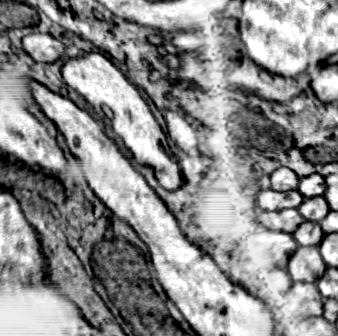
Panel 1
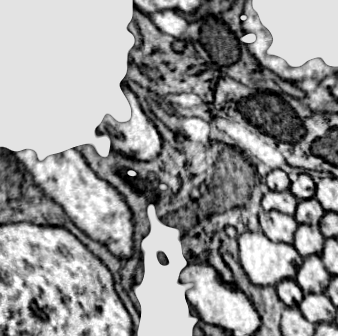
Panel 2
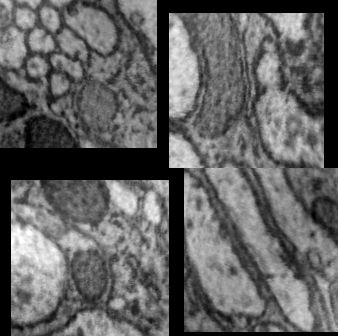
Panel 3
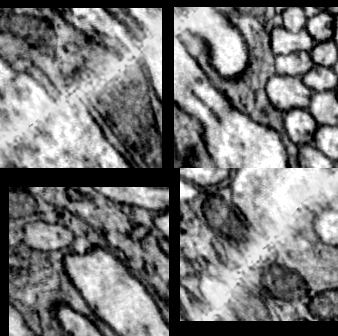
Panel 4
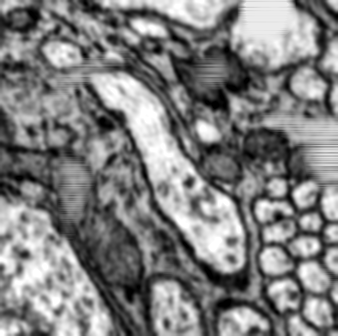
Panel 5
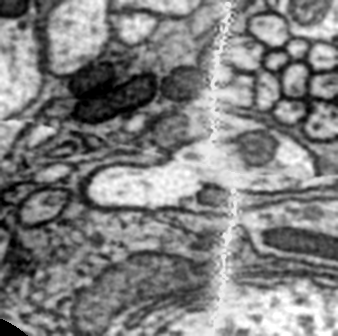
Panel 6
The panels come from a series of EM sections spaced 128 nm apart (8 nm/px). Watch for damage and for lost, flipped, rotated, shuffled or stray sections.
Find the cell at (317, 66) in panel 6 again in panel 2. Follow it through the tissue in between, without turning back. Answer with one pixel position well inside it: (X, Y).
(337, 258)

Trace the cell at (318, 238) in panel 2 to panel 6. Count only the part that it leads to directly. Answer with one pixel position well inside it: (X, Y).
(295, 76)

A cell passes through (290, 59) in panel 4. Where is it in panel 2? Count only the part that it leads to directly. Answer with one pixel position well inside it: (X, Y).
(277, 226)

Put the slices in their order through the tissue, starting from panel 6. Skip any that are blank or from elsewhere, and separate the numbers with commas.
6, 5, 4, 1, 3, 2

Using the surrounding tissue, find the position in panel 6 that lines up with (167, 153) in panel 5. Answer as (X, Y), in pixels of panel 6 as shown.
(167, 178)

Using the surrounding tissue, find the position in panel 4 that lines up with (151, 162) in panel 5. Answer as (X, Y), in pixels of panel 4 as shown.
(131, 17)

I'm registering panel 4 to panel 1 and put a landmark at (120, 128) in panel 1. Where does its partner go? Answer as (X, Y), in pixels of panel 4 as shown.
(108, 312)

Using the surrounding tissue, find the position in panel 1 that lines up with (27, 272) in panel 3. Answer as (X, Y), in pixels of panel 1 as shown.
(285, 23)

